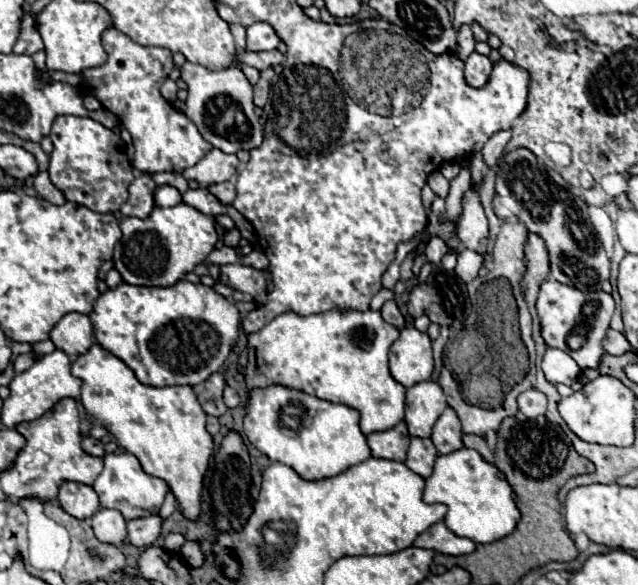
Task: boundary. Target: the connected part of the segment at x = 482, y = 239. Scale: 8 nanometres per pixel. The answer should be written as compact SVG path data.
M470 184L462 196L462 212L456 220L456 234L464 248L486 254L488 246L488 220L480 202L480 192Z

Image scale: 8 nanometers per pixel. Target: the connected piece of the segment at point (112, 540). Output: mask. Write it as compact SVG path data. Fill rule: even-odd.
M100 508L92 518L90 518L90 526L96 534L96 538L104 544L114 544L114 546L122 546L126 540L126 520L122 518L120 512L116 510L108 510L108 508Z

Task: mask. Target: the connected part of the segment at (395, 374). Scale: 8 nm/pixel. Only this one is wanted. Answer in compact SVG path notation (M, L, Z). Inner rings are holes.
M414 326L402 328L398 340L390 346L390 374L404 388L424 382L430 378L432 362L432 344L428 334L418 332Z

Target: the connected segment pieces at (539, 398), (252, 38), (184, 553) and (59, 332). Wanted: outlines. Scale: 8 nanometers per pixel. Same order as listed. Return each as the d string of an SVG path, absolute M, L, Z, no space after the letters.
M530 388L518 396L518 410L526 418L536 420L538 416L544 416L544 412L546 412L546 396L542 392Z
M256 22L256 24L248 26L246 32L248 32L246 52L268 52L280 44L280 38L272 30L272 26L266 22Z
M184 542L182 550L180 550L180 556L182 556L182 560L184 560L188 566L192 566L192 568L202 566L202 562L204 562L204 556L202 556L202 552L200 552L198 542Z
M72 312L54 326L54 330L50 332L50 340L56 344L56 348L64 350L70 358L82 356L94 344L92 320L84 314Z

